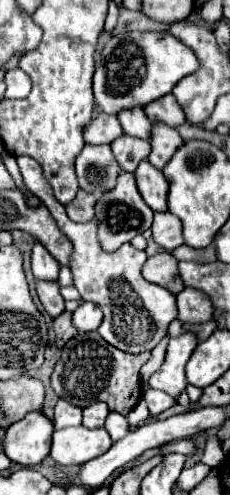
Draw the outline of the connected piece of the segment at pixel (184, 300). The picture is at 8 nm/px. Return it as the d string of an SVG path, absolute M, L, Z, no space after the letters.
M183 289L177 295L177 319L181 323L207 323L213 315L211 301L207 299L205 293L197 289Z

